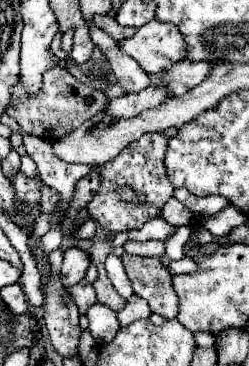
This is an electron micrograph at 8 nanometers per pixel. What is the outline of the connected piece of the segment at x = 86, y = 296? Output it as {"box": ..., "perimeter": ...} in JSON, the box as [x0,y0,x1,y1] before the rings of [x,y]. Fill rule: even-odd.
{"box":[69,281,97,315],"perimeter":[[[81,281],[77,287],[71,287],[71,289],[69,289],[69,293],[71,293],[71,297],[73,297],[75,305],[79,307],[79,313],[81,313],[81,315],[85,315],[85,313],[87,313],[87,309],[89,309],[91,305],[95,305],[95,303],[97,303],[95,289],[93,289],[93,285],[91,285],[91,283],[87,283],[87,281]]]}

